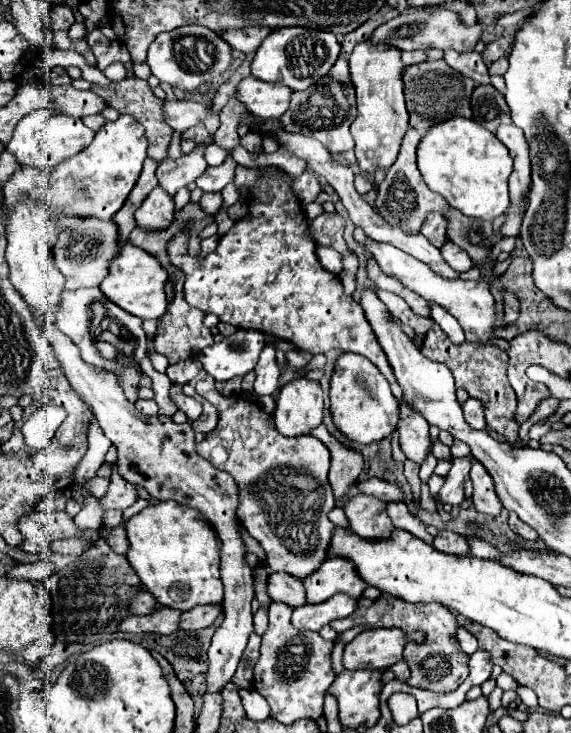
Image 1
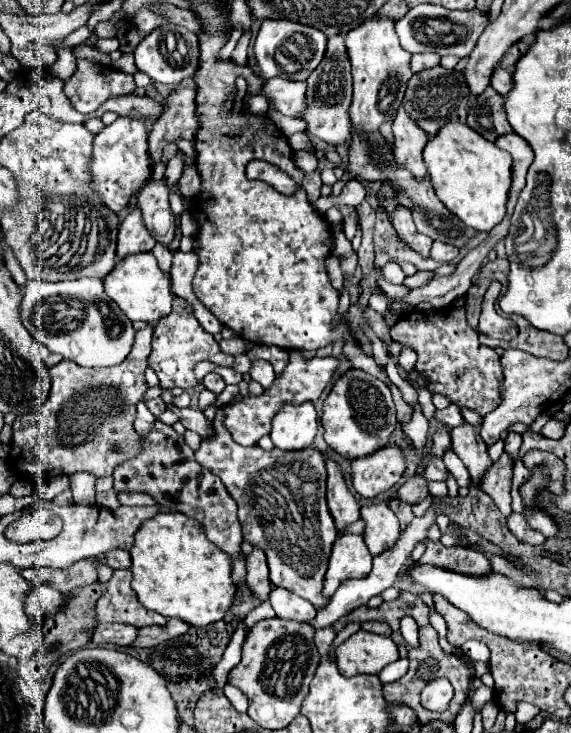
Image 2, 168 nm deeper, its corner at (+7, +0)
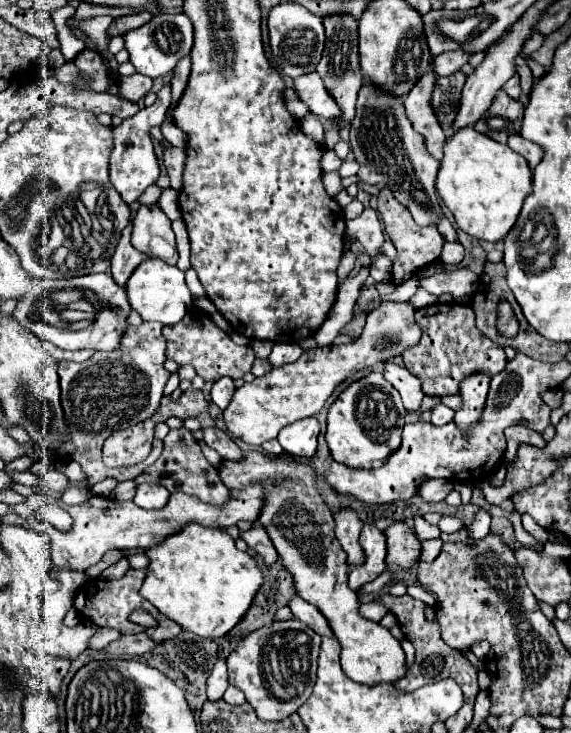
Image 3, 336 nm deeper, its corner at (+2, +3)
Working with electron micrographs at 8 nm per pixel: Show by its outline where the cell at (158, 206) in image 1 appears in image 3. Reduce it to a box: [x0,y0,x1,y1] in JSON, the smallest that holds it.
[111,223,147,285]

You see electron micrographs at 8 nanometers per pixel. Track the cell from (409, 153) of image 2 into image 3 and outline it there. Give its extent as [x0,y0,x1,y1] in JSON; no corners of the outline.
[405,69,445,159]

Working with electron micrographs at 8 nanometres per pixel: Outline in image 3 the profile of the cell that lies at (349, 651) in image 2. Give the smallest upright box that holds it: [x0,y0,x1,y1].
[219,451,405,685]

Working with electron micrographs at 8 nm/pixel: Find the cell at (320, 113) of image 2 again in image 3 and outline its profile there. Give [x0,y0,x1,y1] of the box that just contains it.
[317,15,361,127]

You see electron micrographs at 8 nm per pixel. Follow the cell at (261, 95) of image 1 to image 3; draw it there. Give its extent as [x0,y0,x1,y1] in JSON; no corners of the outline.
[293,73,341,119]

